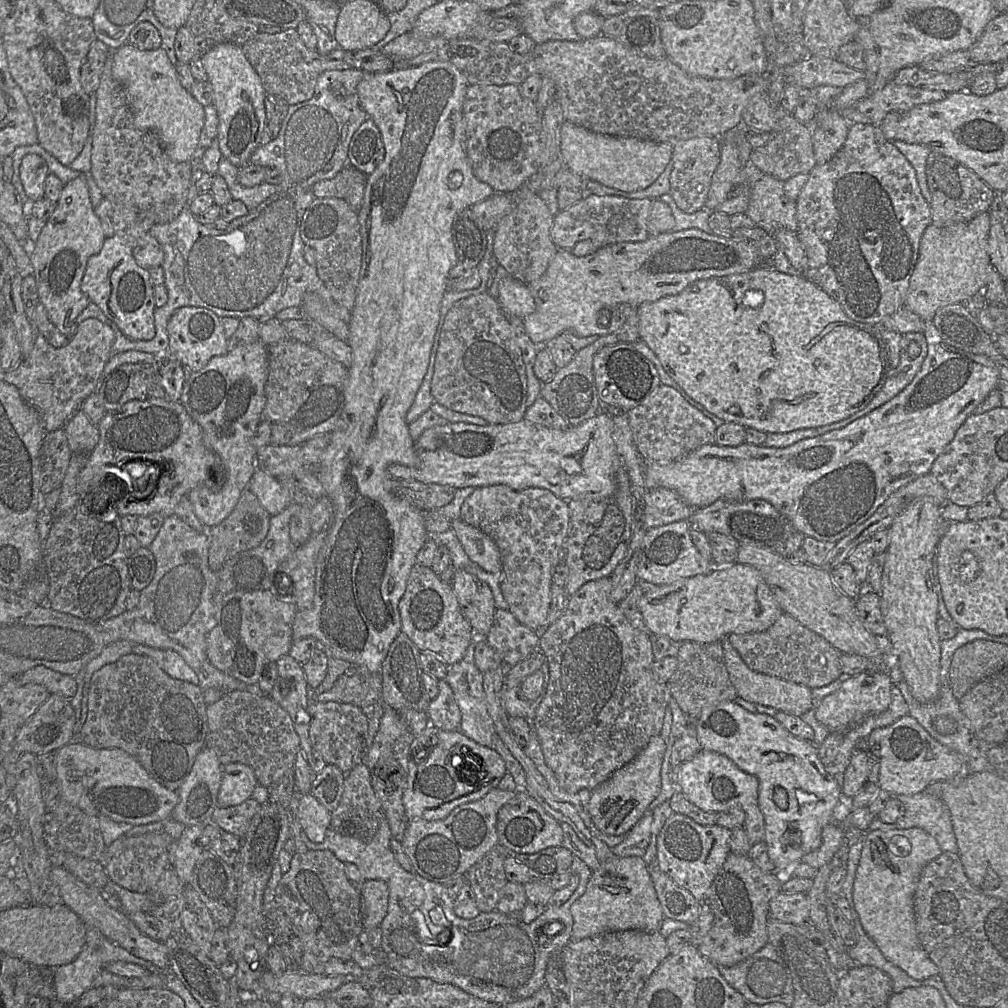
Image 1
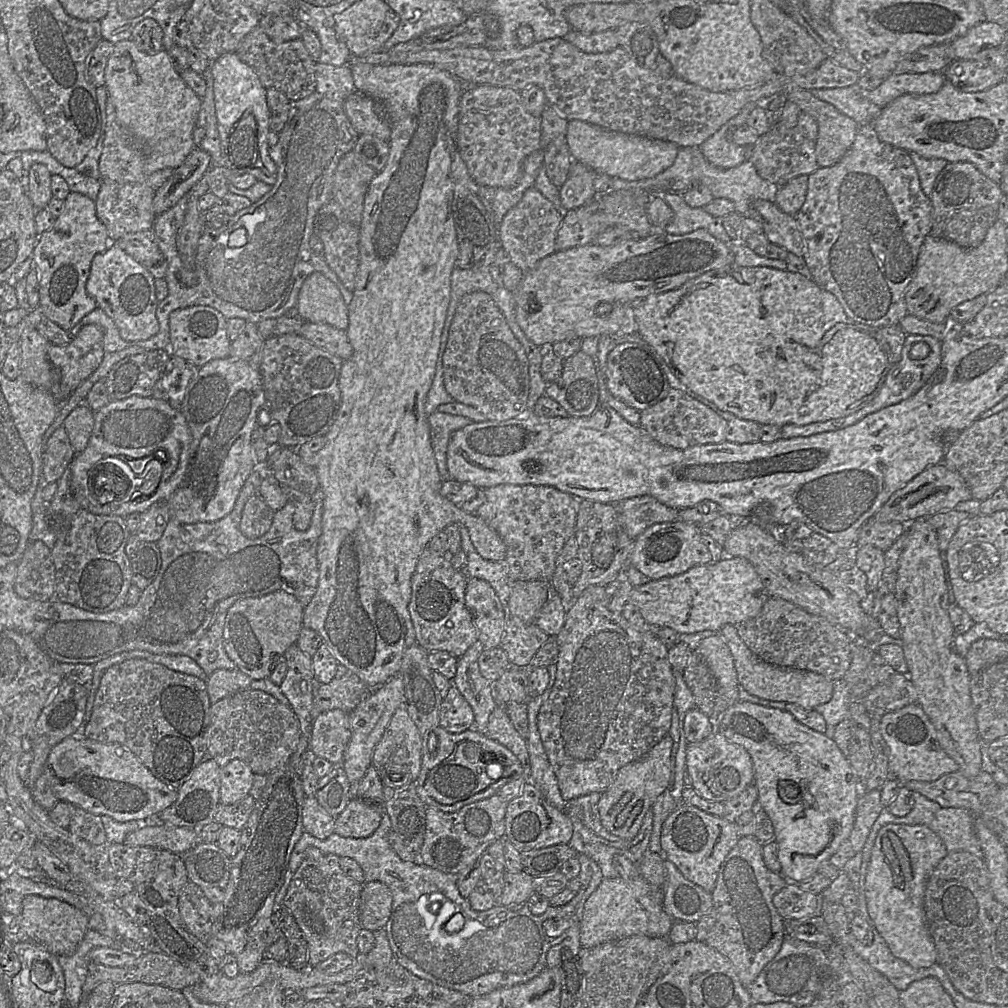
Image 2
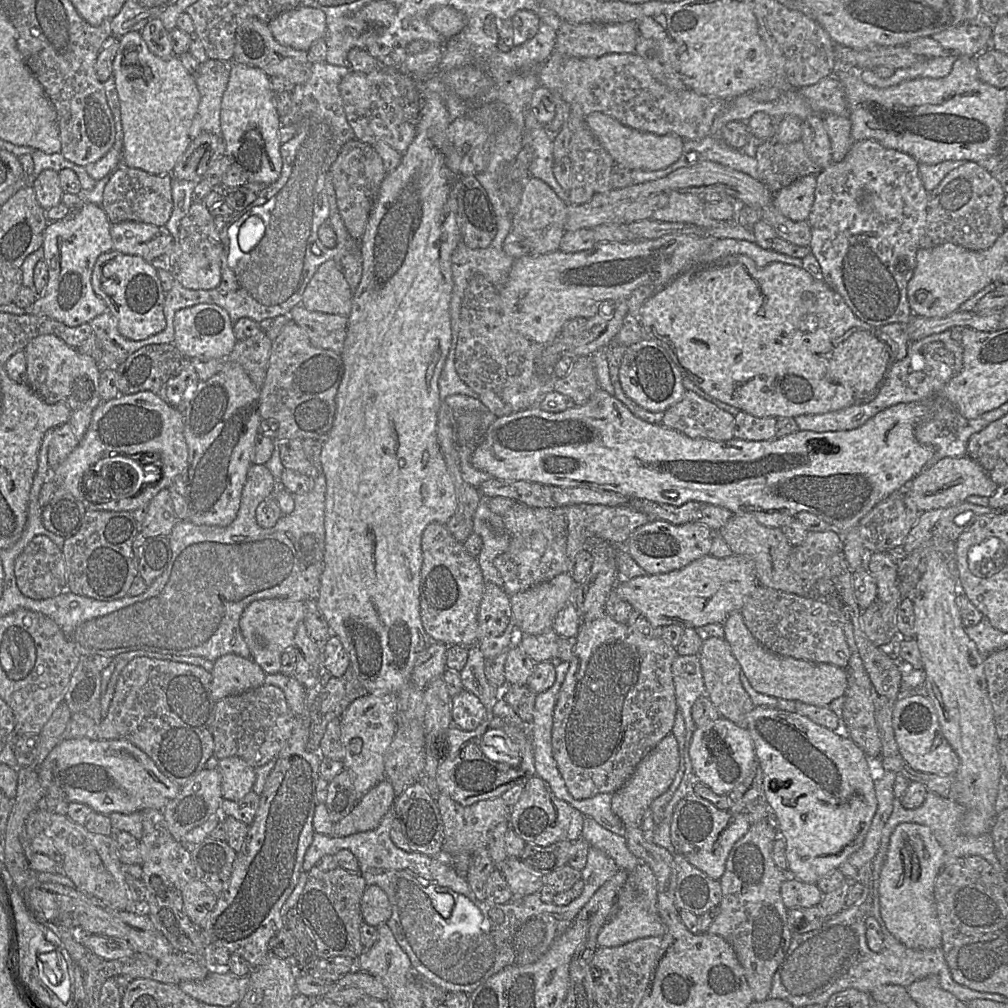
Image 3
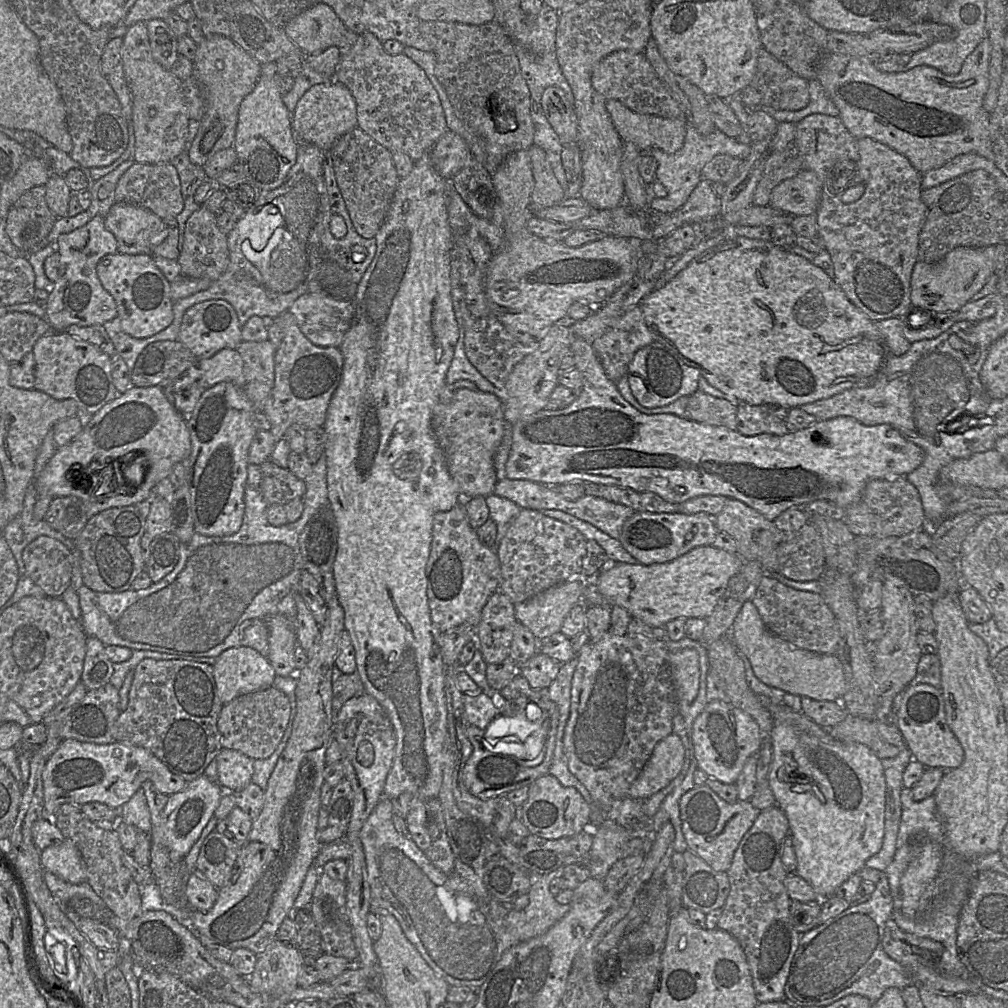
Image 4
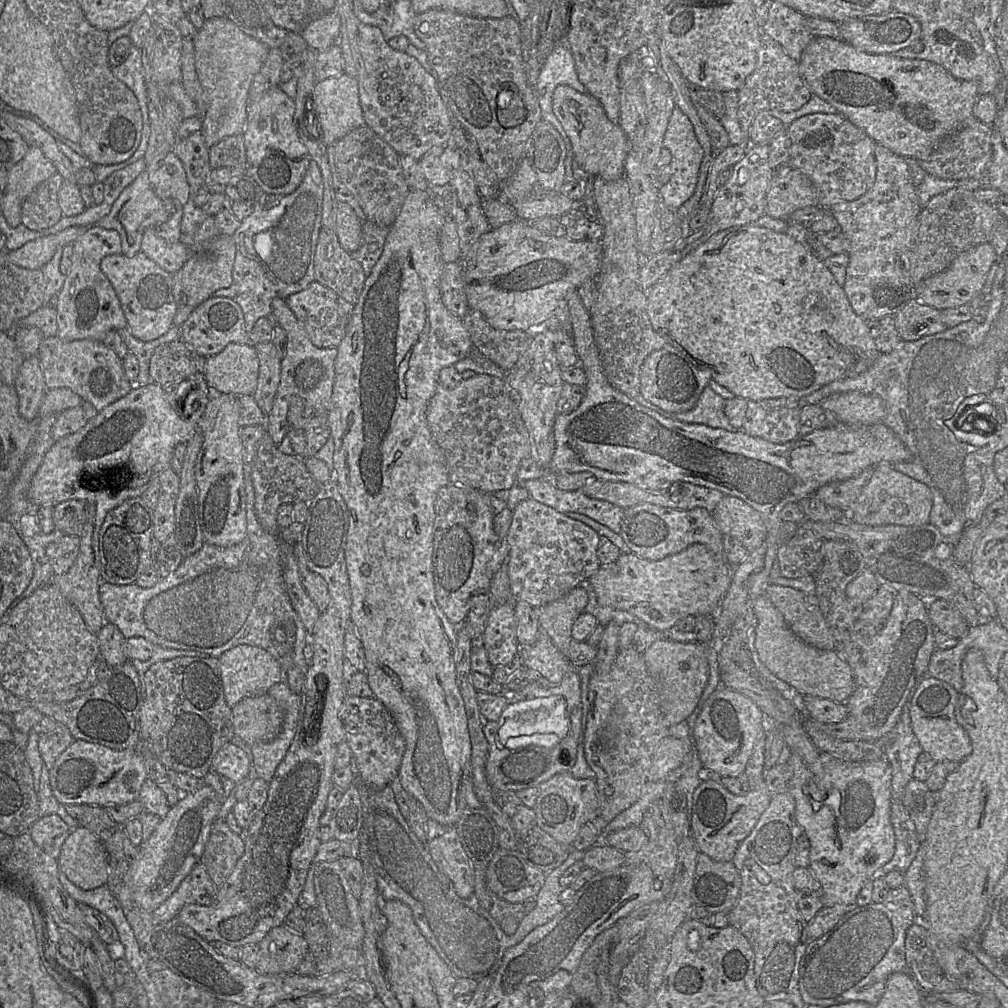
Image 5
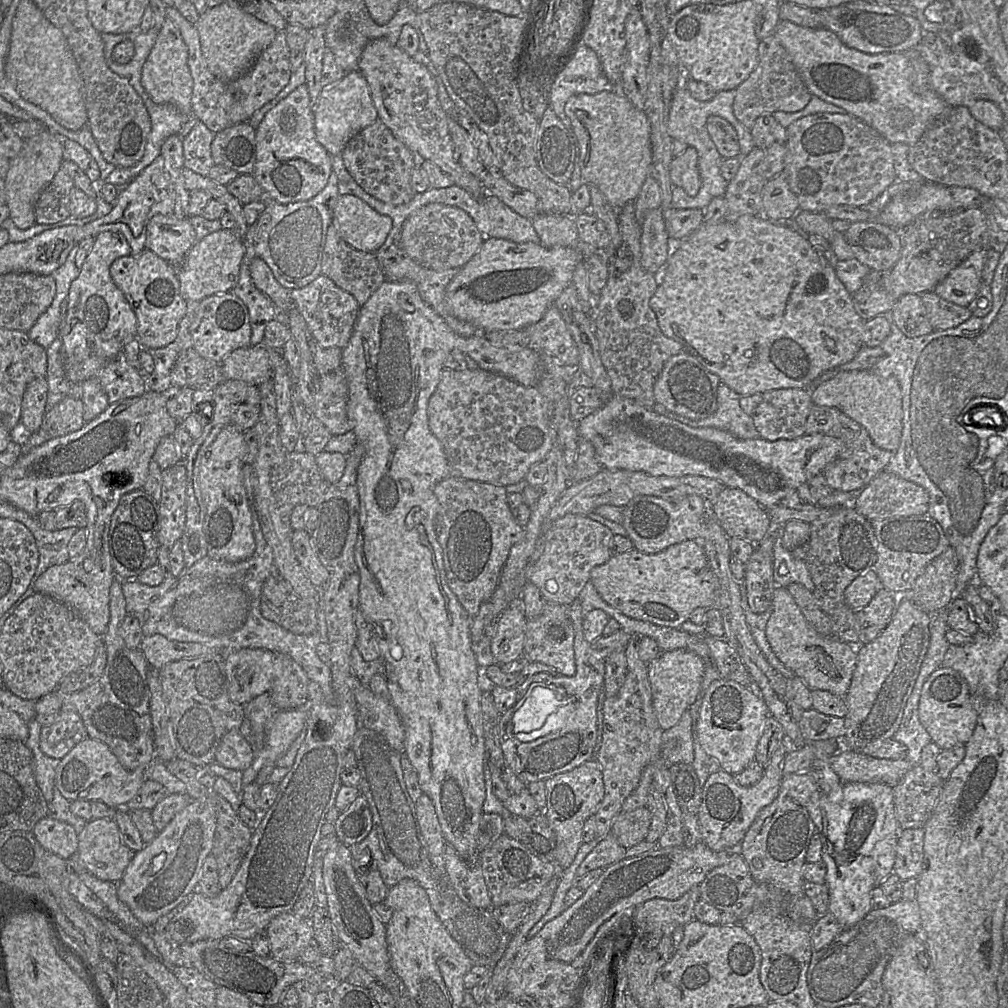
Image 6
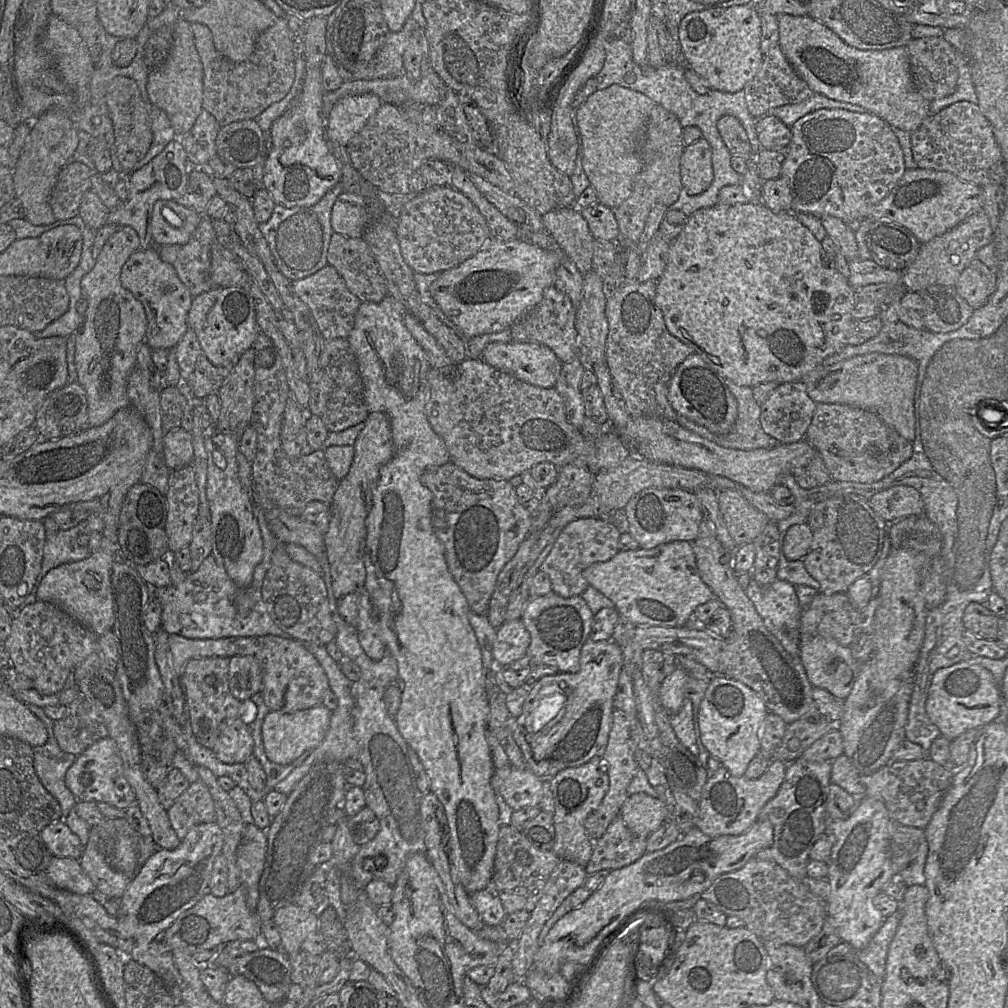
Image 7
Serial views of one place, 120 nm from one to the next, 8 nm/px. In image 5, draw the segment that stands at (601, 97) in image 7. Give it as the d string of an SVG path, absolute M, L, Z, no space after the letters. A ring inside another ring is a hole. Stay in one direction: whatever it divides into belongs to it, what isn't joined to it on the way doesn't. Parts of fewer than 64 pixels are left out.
M559 85L553 93L553 112L569 136L574 160L581 168L594 177L608 181L625 177L627 137L620 125L608 118L598 99L589 93L580 93L570 86Z

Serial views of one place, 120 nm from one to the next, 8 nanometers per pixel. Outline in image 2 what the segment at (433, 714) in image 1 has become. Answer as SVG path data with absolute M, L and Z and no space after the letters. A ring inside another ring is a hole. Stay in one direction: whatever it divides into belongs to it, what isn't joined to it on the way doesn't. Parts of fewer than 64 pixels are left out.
M452 685L439 710L439 724L451 733L469 730L474 723L474 712L460 691Z

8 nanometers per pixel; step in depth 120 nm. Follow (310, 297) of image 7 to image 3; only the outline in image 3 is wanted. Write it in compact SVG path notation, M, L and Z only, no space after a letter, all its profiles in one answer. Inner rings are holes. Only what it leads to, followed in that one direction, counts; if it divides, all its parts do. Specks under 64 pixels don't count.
M302 304L292 308L288 316L303 330L314 347L332 350L339 355L342 353L348 317L308 311Z

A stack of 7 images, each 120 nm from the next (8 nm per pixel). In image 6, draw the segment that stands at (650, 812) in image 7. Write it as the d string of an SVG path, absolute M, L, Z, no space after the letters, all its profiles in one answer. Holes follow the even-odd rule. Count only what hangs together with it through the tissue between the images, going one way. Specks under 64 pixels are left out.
M646 806L629 812L621 811L612 823L611 833L620 845L628 849L645 840L650 824L651 813Z

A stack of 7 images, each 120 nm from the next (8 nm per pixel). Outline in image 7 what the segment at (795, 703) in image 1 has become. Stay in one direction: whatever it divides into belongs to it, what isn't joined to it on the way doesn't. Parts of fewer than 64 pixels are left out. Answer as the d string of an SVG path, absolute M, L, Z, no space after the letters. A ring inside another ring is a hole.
M800 634L798 654L813 687L826 689L843 700L847 698L857 679L861 666L861 663L853 657L849 647L842 646L835 640L823 636L802 636Z

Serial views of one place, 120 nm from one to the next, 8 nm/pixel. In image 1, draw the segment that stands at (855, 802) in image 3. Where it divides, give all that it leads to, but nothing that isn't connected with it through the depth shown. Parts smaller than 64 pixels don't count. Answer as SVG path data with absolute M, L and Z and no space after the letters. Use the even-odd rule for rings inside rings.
M735 701L705 707L695 719L695 725L702 750L727 756L742 771L758 779L758 805L765 820L764 842L776 870L790 870L804 855L820 847L823 829L834 823L833 812L842 797L842 788L825 770L819 758L819 748L792 735L774 717L749 712Z

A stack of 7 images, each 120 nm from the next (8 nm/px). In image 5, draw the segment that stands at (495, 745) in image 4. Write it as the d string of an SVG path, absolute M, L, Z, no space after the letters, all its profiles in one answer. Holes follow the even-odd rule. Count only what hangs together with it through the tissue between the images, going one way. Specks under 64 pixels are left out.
M560 695L538 697L508 704L498 721L503 722L497 734L497 745L513 750L535 745L556 746L569 732L570 718L565 699Z

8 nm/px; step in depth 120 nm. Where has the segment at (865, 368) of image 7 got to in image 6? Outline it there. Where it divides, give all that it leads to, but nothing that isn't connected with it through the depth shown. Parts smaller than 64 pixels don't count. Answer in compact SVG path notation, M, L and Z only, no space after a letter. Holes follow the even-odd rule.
M867 370L843 371L810 393L814 405L835 407L866 429L873 443L895 452L902 434L902 393L897 379L881 377Z

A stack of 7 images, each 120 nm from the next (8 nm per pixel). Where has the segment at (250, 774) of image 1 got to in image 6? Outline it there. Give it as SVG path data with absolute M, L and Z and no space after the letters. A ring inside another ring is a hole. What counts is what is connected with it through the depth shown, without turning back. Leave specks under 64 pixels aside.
M231 730L222 738L215 755L215 762L225 768L246 770L253 760L253 747L237 730Z

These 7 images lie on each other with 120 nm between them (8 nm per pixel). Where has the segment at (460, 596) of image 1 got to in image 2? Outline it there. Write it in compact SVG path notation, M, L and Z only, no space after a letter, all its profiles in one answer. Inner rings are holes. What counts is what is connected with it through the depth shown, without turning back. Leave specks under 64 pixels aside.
M469 577L465 605L471 613L483 648L500 647L509 615L492 586L483 579Z

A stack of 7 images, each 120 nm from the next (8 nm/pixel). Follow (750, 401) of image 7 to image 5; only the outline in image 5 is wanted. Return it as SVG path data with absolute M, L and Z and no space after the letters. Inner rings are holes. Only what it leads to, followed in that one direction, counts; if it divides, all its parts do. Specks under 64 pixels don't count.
M706 386L695 406L684 412L667 412L646 400L642 395L634 399L643 406L657 411L664 417L690 424L703 424L712 428L722 428L729 432L736 432L724 413L726 400Z

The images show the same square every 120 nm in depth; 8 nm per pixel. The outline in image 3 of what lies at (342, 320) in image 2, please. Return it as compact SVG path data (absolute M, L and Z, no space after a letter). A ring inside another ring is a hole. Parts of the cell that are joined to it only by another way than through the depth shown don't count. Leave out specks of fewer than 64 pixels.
M334 261L322 264L307 284L302 306L308 311L349 317L353 293Z

